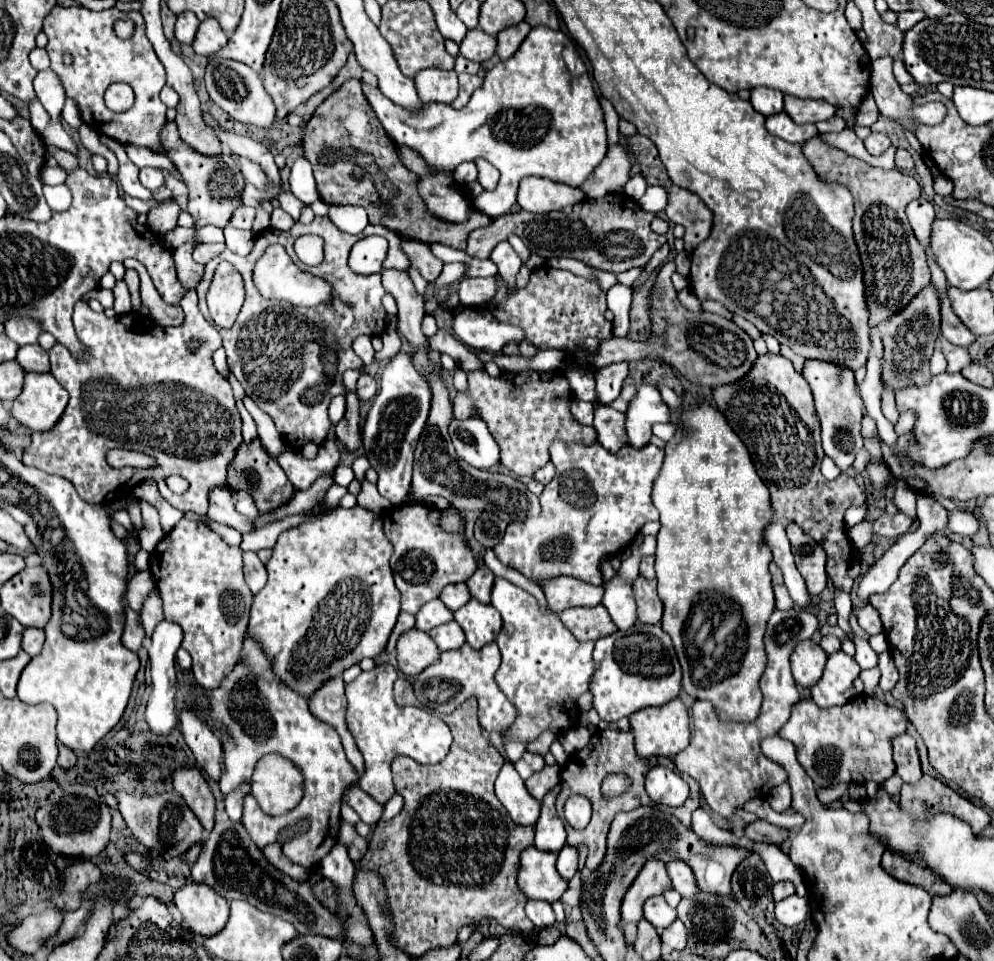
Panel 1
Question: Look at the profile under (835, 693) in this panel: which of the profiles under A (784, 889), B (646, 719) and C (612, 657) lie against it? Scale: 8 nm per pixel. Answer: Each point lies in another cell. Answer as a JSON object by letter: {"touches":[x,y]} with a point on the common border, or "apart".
{"A":"apart","B":"apart","C":"apart"}

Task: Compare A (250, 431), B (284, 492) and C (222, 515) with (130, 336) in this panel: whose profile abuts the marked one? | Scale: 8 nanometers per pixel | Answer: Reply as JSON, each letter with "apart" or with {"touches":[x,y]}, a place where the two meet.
{"A":{"touches":[241,420]},"B":{"touches":[230,465]},"C":{"touches":[209,496]}}

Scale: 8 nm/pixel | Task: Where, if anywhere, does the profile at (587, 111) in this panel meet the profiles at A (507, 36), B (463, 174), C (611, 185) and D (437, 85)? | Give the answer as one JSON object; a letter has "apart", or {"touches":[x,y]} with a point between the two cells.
{"A":{"touches":[518,48]},"B":{"touches":[457,166]},"C":{"touches":[593,169]},"D":{"touches":[437,102]}}

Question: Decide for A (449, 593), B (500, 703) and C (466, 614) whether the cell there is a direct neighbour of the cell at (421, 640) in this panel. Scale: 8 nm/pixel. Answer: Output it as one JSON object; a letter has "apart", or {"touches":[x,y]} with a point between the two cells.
{"A":"apart","B":{"touches":[426,666]},"C":"apart"}

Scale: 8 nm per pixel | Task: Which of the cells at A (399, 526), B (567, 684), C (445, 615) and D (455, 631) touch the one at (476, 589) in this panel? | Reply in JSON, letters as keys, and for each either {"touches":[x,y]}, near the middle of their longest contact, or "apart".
{"A":{"touches":[473,573]},"B":{"touches":[491,590]},"C":"apart","D":"apart"}

